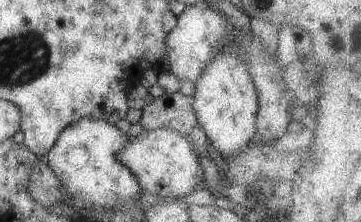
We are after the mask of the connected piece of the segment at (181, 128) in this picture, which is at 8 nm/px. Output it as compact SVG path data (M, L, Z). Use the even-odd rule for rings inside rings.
M164 92L143 108L139 123L143 131L168 128L187 137L198 124L193 101L192 96L185 96L181 92Z

